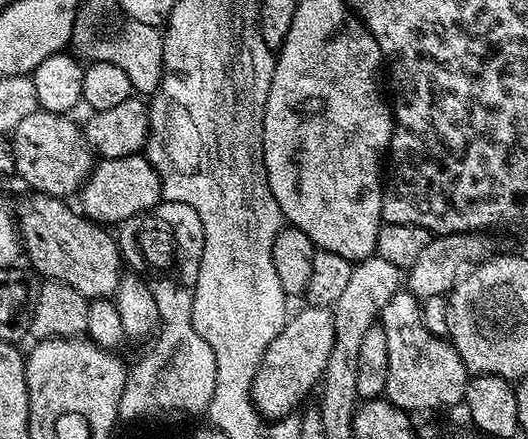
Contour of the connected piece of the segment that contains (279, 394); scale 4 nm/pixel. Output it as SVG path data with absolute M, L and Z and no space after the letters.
M320 305L305 307L291 316L285 327L272 339L268 351L264 351L254 382L250 385L250 400L266 419L281 419L291 416L294 408L310 393L310 388L322 380L334 342L334 314Z

